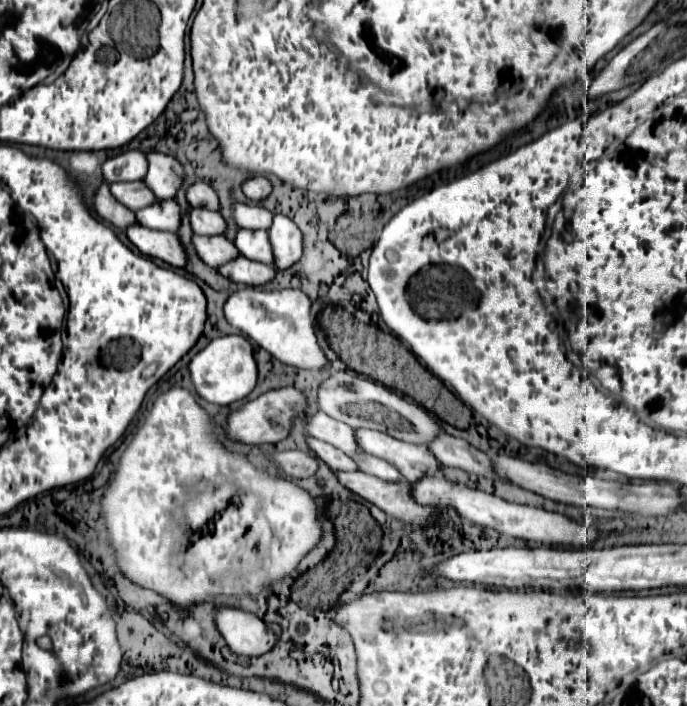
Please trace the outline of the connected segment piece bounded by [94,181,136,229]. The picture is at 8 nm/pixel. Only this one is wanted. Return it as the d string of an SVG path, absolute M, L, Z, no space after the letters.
M102 181L100 187L96 189L94 209L96 209L96 213L98 213L102 219L110 221L110 223L112 223L114 227L118 227L118 229L124 229L124 227L128 227L130 223L136 223L134 213L132 213L128 207L124 207L122 203L118 203L118 201L110 195L110 189L108 189L108 183L106 183L106 181Z

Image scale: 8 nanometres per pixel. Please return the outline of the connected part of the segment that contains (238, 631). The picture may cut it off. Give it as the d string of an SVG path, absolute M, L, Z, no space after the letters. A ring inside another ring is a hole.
M218 607L214 621L228 647L238 655L262 655L276 645L276 635L250 611L238 607Z

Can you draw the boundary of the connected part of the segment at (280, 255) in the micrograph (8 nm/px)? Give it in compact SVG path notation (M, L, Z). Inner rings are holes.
M274 215L274 221L268 229L274 263L272 267L282 271L294 265L302 255L302 233L296 223L284 215Z

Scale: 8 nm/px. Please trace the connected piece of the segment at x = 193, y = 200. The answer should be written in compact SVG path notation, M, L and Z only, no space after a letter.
M204 181L192 183L188 187L188 191L186 191L186 199L188 199L188 203L192 207L206 207L206 209L214 209L214 211L220 209L216 191L208 183L204 183Z

